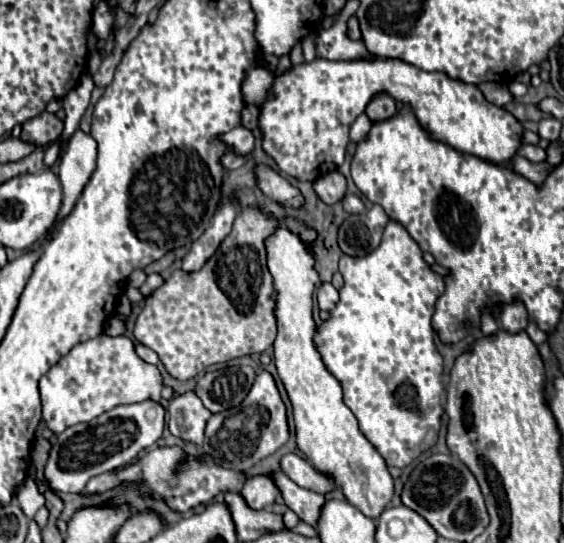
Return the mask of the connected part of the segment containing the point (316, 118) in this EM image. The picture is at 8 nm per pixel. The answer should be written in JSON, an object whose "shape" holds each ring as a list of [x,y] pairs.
{"shape":[[[315,58],[313,62],[297,64],[275,76],[269,94],[259,108],[263,150],[287,176],[315,182],[325,172],[341,168],[351,124],[381,92],[389,94],[395,102],[411,106],[429,138],[445,142],[459,152],[509,166],[521,146],[521,122],[507,110],[487,102],[475,84],[449,78],[445,72],[425,72],[399,58]]]}

